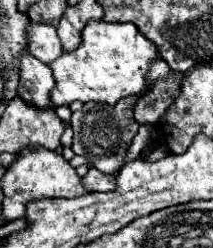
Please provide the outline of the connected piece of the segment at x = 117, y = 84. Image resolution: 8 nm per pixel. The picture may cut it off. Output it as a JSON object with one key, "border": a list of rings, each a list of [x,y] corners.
{"border":[[[90,20],[82,30],[82,42],[78,44],[78,48],[72,52],[64,50],[52,64],[48,64],[56,80],[54,90],[50,90],[50,102],[56,108],[74,100],[114,104],[130,94],[146,94],[150,90],[150,84],[146,84],[146,72],[156,56],[156,46],[148,38],[144,38],[132,24],[108,24],[102,20]]]}

